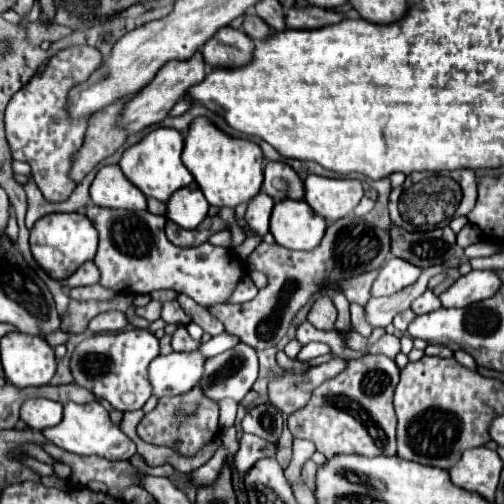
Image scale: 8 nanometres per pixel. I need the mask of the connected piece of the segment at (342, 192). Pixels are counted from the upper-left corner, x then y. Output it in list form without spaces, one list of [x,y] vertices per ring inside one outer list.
[[[308,175],[304,181],[304,201],[326,221],[338,221],[354,211],[362,199],[358,179],[330,179]]]

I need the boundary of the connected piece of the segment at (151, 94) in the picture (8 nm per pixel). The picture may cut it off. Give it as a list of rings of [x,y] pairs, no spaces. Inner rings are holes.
[[[196,51],[188,61],[168,61],[168,65],[164,65],[164,69],[160,69],[160,73],[156,73],[156,77],[124,107],[120,125],[128,129],[128,133],[136,133],[154,123],[160,123],[162,119],[168,117],[170,109],[184,97],[184,93],[188,93],[188,89],[200,83],[204,77],[206,77],[206,63],[200,51]]]

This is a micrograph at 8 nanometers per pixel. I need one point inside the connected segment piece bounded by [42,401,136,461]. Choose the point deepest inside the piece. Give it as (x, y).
(86, 429)

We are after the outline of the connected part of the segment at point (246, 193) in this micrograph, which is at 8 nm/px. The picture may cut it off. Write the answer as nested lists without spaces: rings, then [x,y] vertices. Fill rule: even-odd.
[[[198,117],[190,123],[184,141],[182,161],[200,185],[208,203],[216,207],[236,207],[238,203],[250,201],[262,187],[264,155],[260,145],[248,139],[226,135],[206,117]]]

